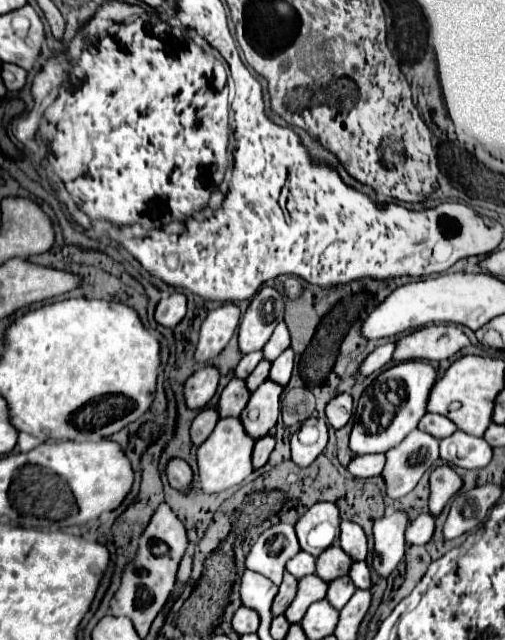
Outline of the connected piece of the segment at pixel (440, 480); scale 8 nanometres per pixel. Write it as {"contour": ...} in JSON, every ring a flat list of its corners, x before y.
{"contour":[[450,465,436,467,430,477,430,499,428,499,430,513,438,515,448,503,448,499,456,491,460,491,460,487,462,487,462,479]]}

